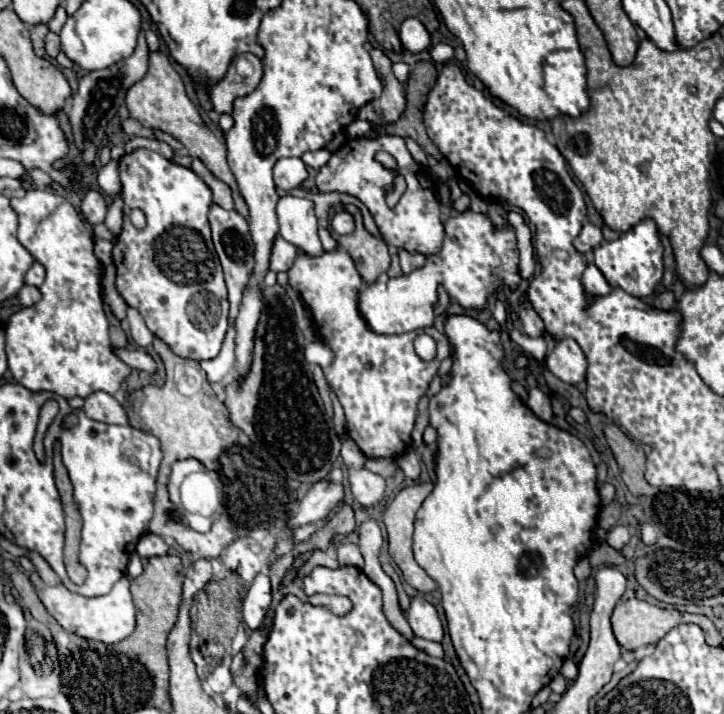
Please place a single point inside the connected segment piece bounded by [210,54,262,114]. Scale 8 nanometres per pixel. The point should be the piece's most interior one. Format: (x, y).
(238, 82)

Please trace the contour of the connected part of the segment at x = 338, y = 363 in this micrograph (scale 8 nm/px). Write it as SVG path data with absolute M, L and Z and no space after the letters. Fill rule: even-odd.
M344 250L324 252L322 258L306 258L306 254L298 252L294 270L290 270L288 278L290 286L298 290L306 302L320 340L334 352L334 360L326 370L326 380L344 408L348 436L366 458L398 458L410 446L418 418L418 402L426 396L440 366L438 360L420 360L412 342L418 334L430 334L436 340L438 356L448 356L448 338L436 328L392 336L374 332L358 308L362 276ZM366 364L372 364L372 368L366 368Z

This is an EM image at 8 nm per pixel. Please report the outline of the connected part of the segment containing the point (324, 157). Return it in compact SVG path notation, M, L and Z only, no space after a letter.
M316 150L316 152L306 152L304 156L302 156L302 162L306 164L306 166L310 166L310 168L314 168L314 170L318 170L318 168L322 168L326 162L330 160L330 152L328 150Z

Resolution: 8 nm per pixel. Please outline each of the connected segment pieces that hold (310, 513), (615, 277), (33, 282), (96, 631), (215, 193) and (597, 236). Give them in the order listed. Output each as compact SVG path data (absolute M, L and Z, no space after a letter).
M328 480L316 482L300 500L298 508L294 508L294 512L290 514L286 528L290 530L308 522L320 522L322 518L330 516L338 502L342 502L342 496L344 496L342 484L332 484Z
M642 220L632 230L624 232L614 242L604 242L594 250L594 264L604 274L612 288L622 288L630 296L644 298L650 296L662 278L662 246L656 224L652 220Z
M34 262L34 264L28 268L28 272L24 274L24 282L30 284L30 286L40 286L40 284L44 282L44 268L42 268L38 262Z
M22 556L22 558L20 558L20 564L22 564L22 568L26 570L28 578L32 580L32 586L34 586L34 590L36 590L40 602L44 604L44 608L48 610L50 616L56 618L56 622L58 622L64 630L74 632L76 636L82 636L82 638L88 638L88 640L104 642L104 644L120 642L120 640L124 640L126 636L130 636L130 634L134 632L134 626L136 626L134 614L136 614L136 610L134 610L132 596L130 596L130 590L128 590L128 586L130 586L128 578L120 578L120 580L114 584L114 588L112 588L110 594L86 598L86 596L76 594L76 592L70 592L70 590L64 588L64 586L46 586L46 584L40 580L40 576L38 576L34 564L32 564L28 558Z
M176 156L174 162L182 164L182 166L188 166L190 170L194 170L206 184L208 188L212 190L212 200L222 206L224 210L234 210L234 200L232 200L232 190L228 184L224 184L222 180L218 180L198 158L190 158L190 156Z
M584 224L578 238L574 240L574 248L582 254L594 250L602 242L602 232L594 224Z

